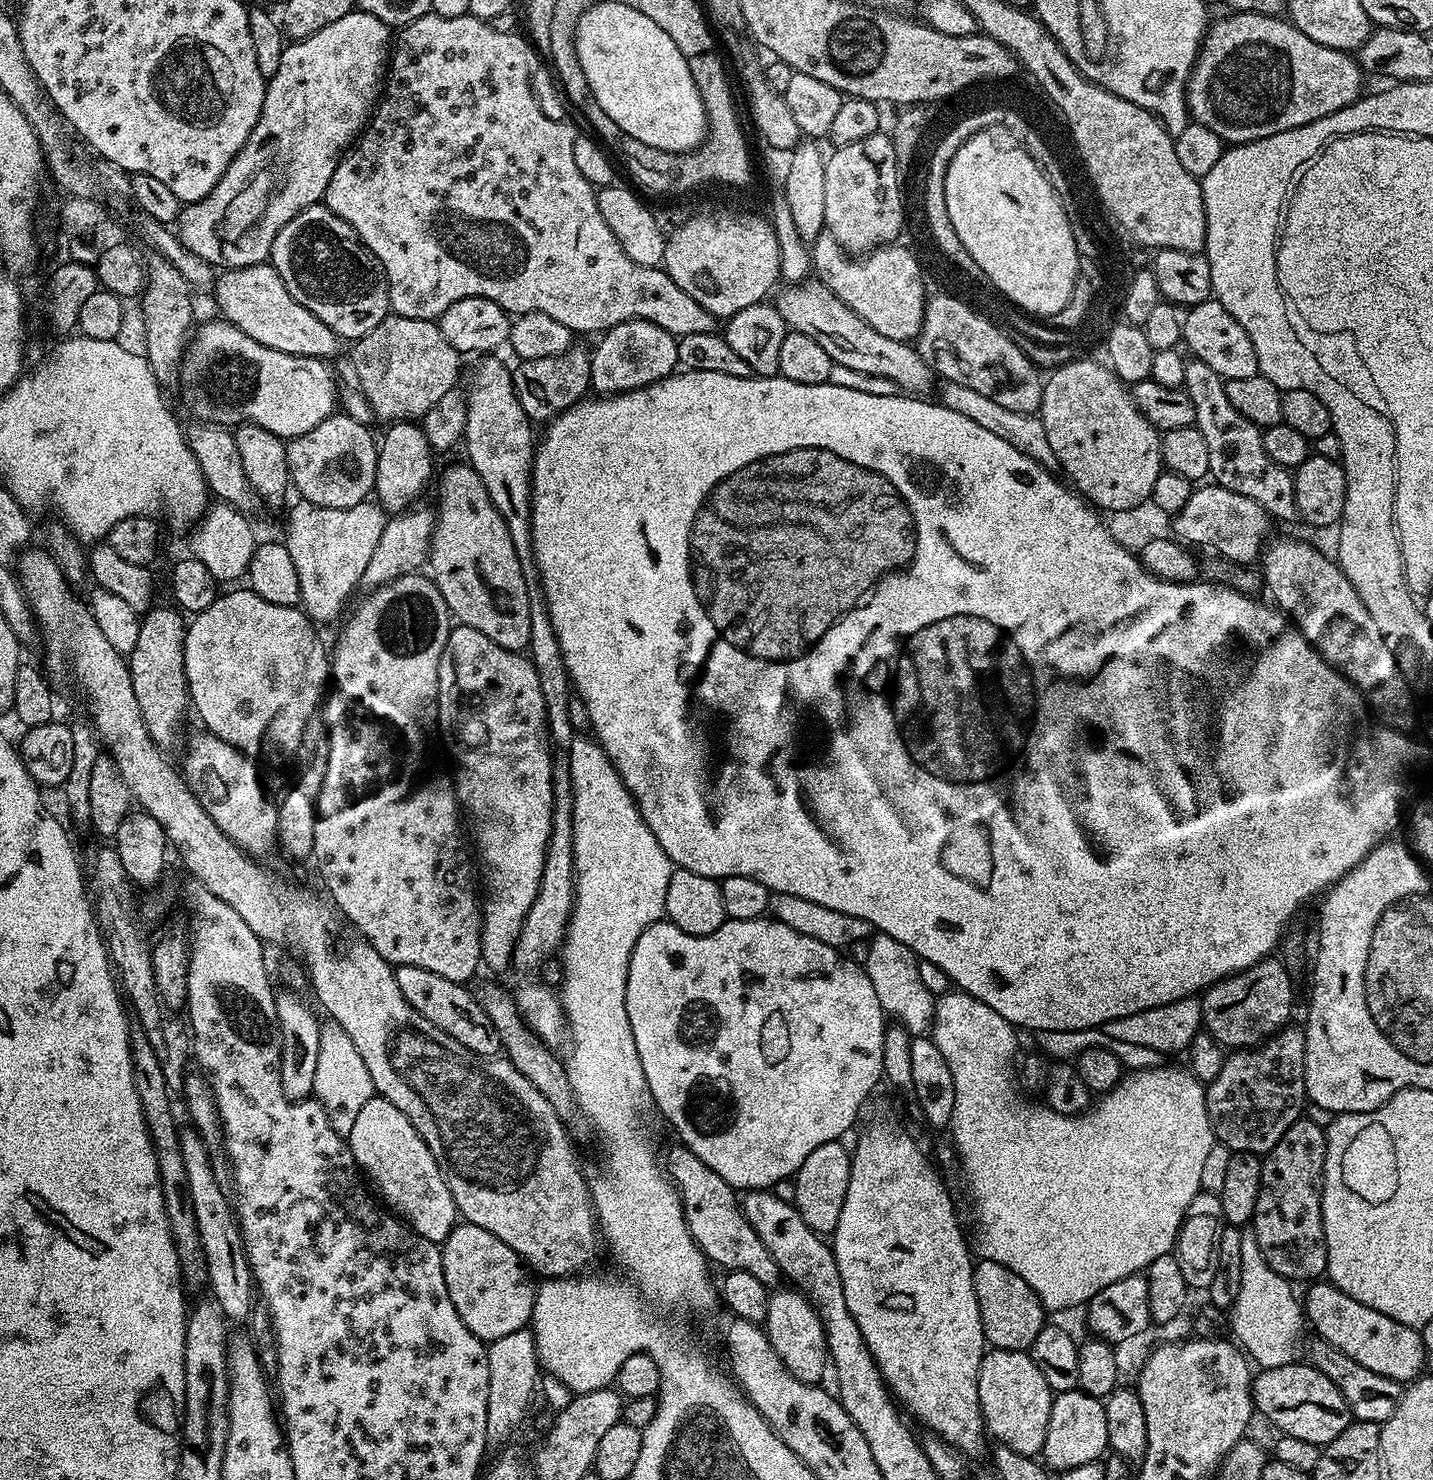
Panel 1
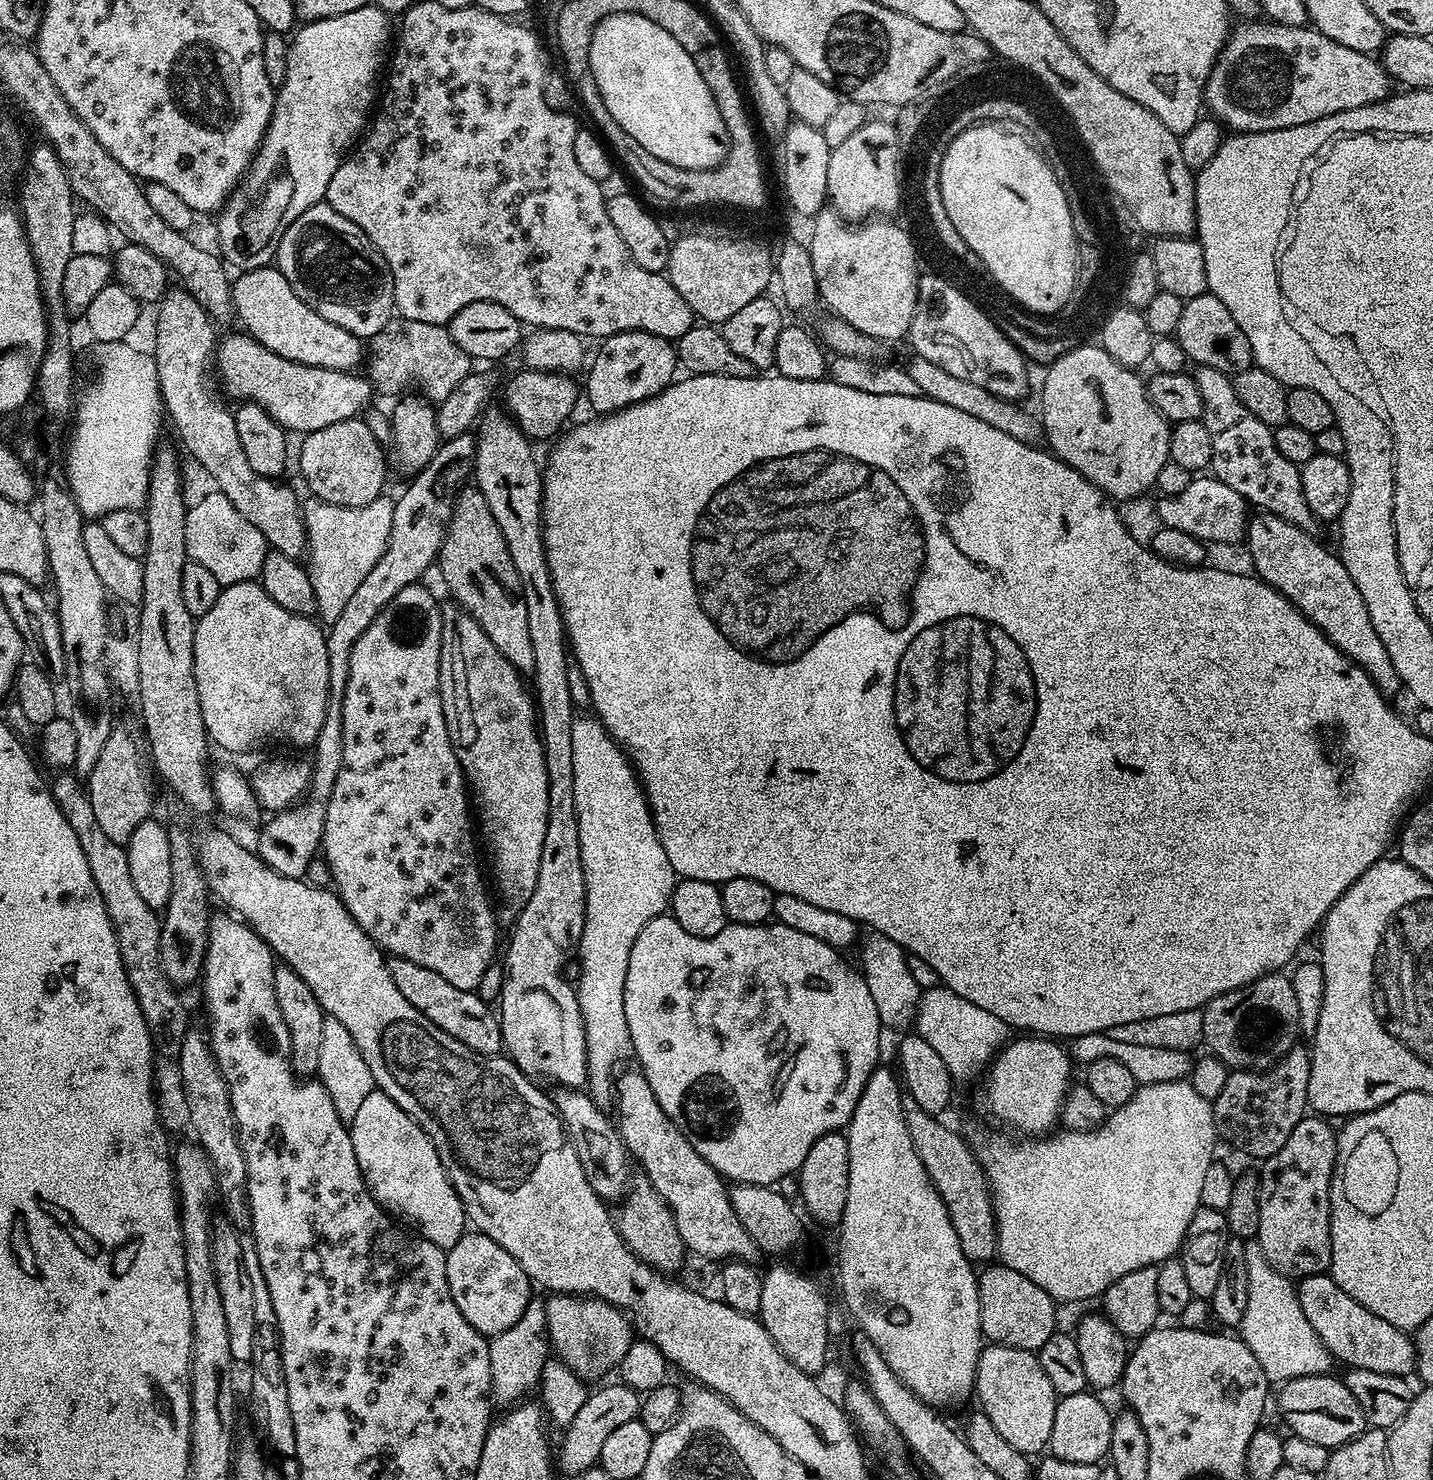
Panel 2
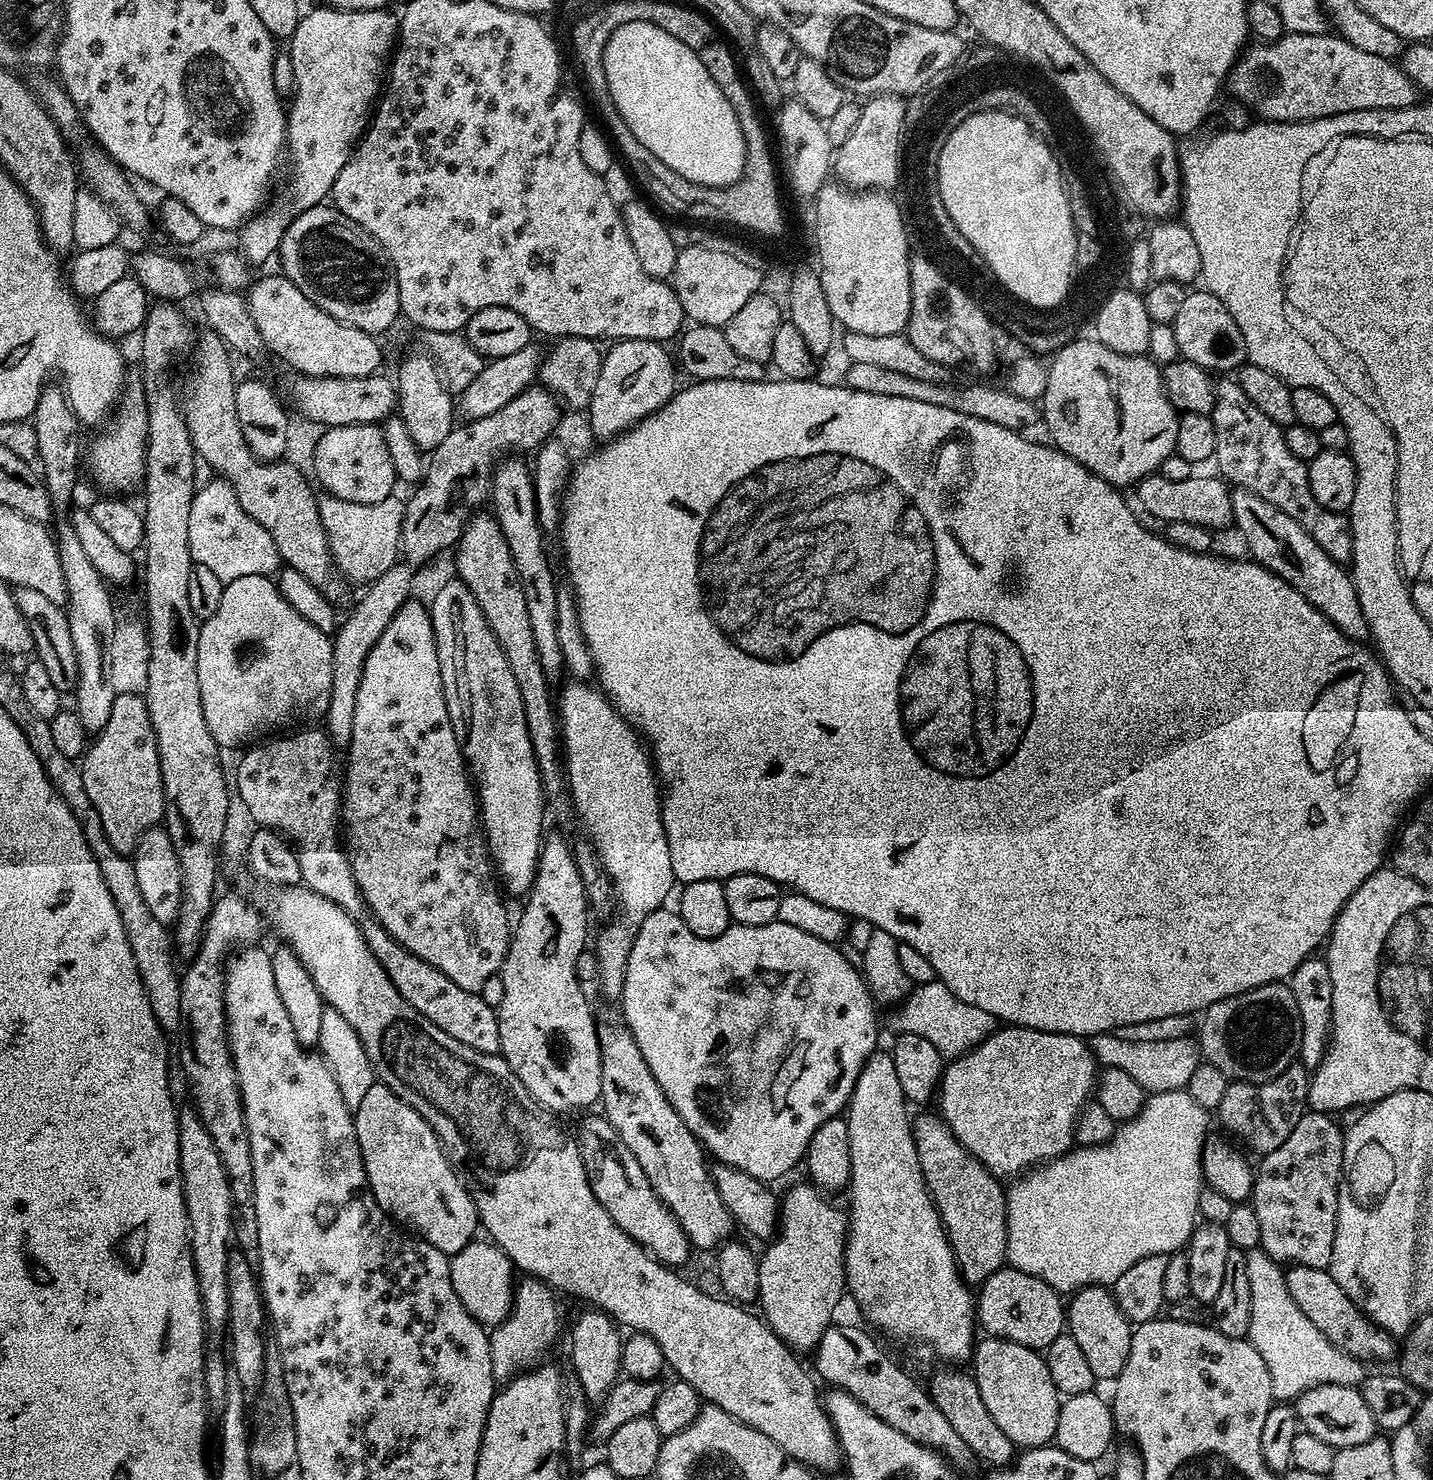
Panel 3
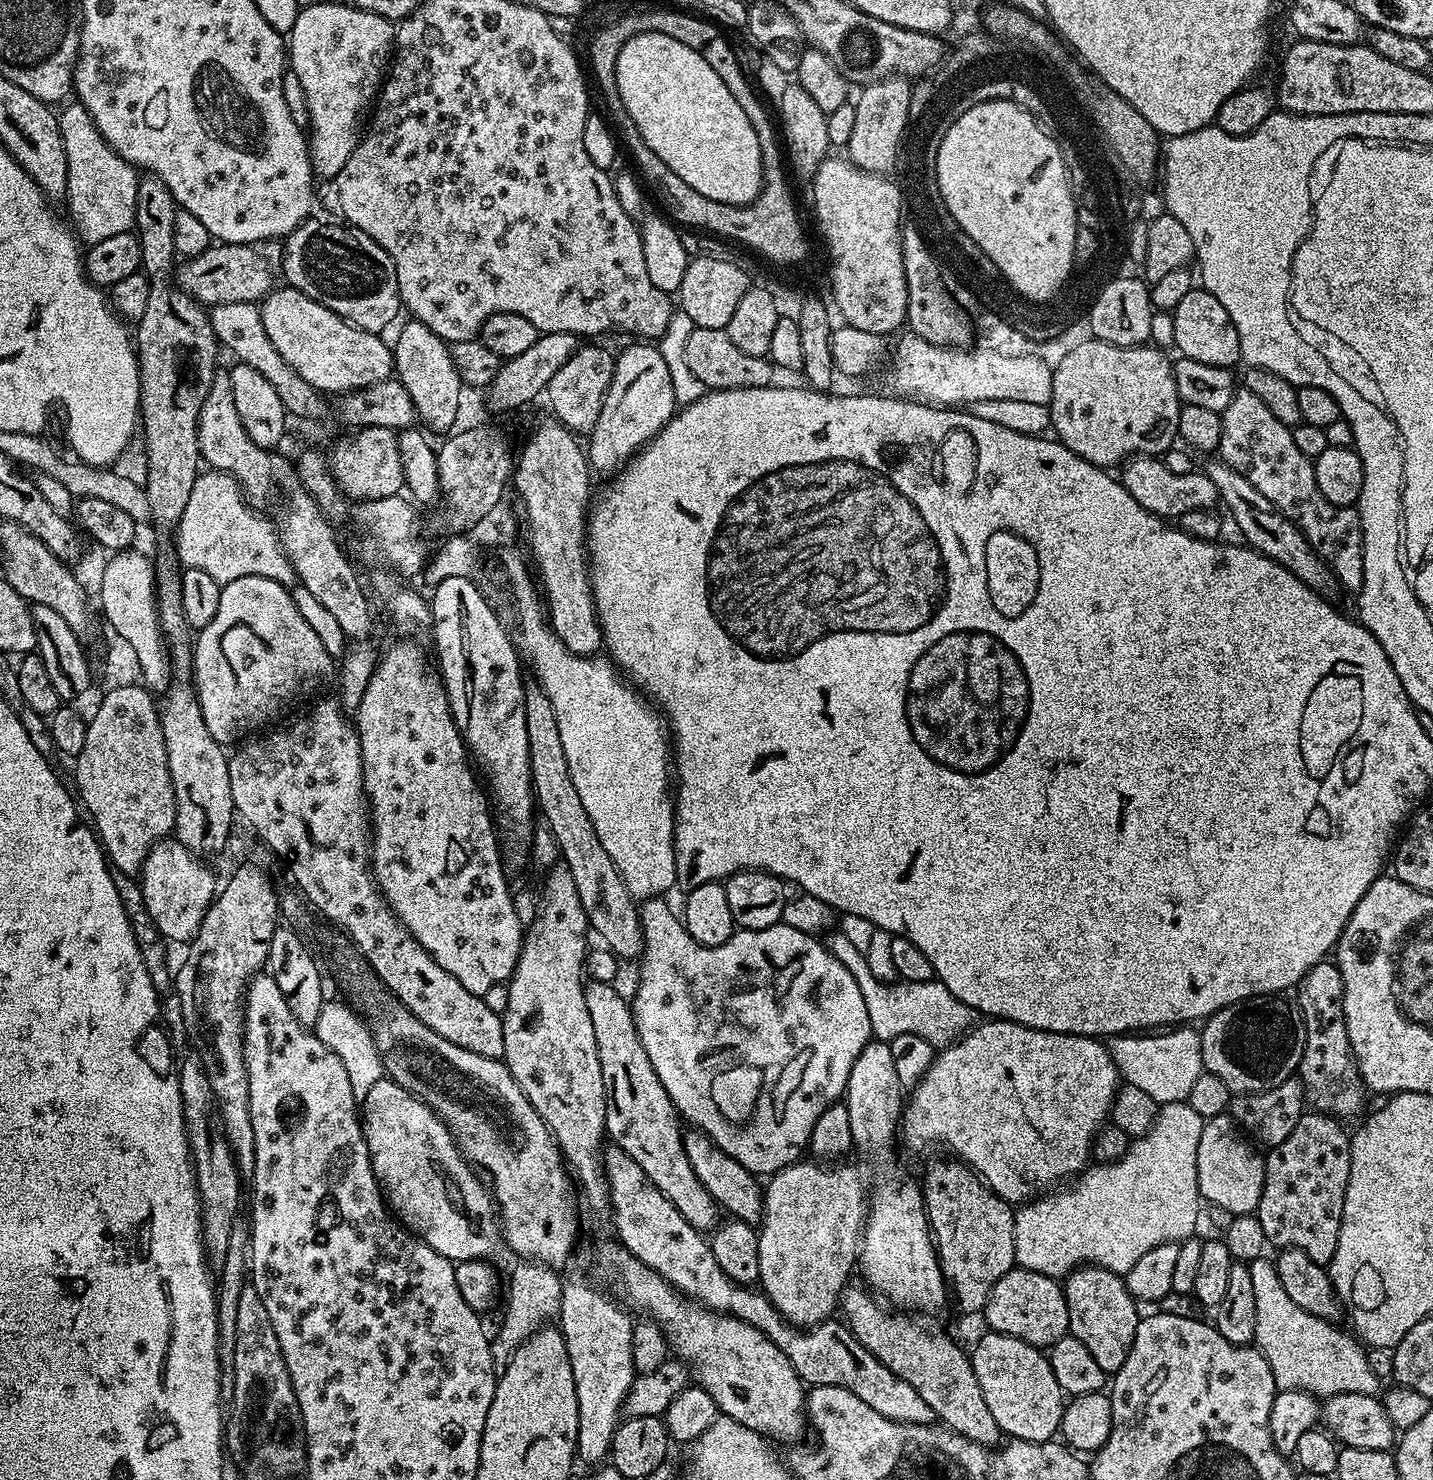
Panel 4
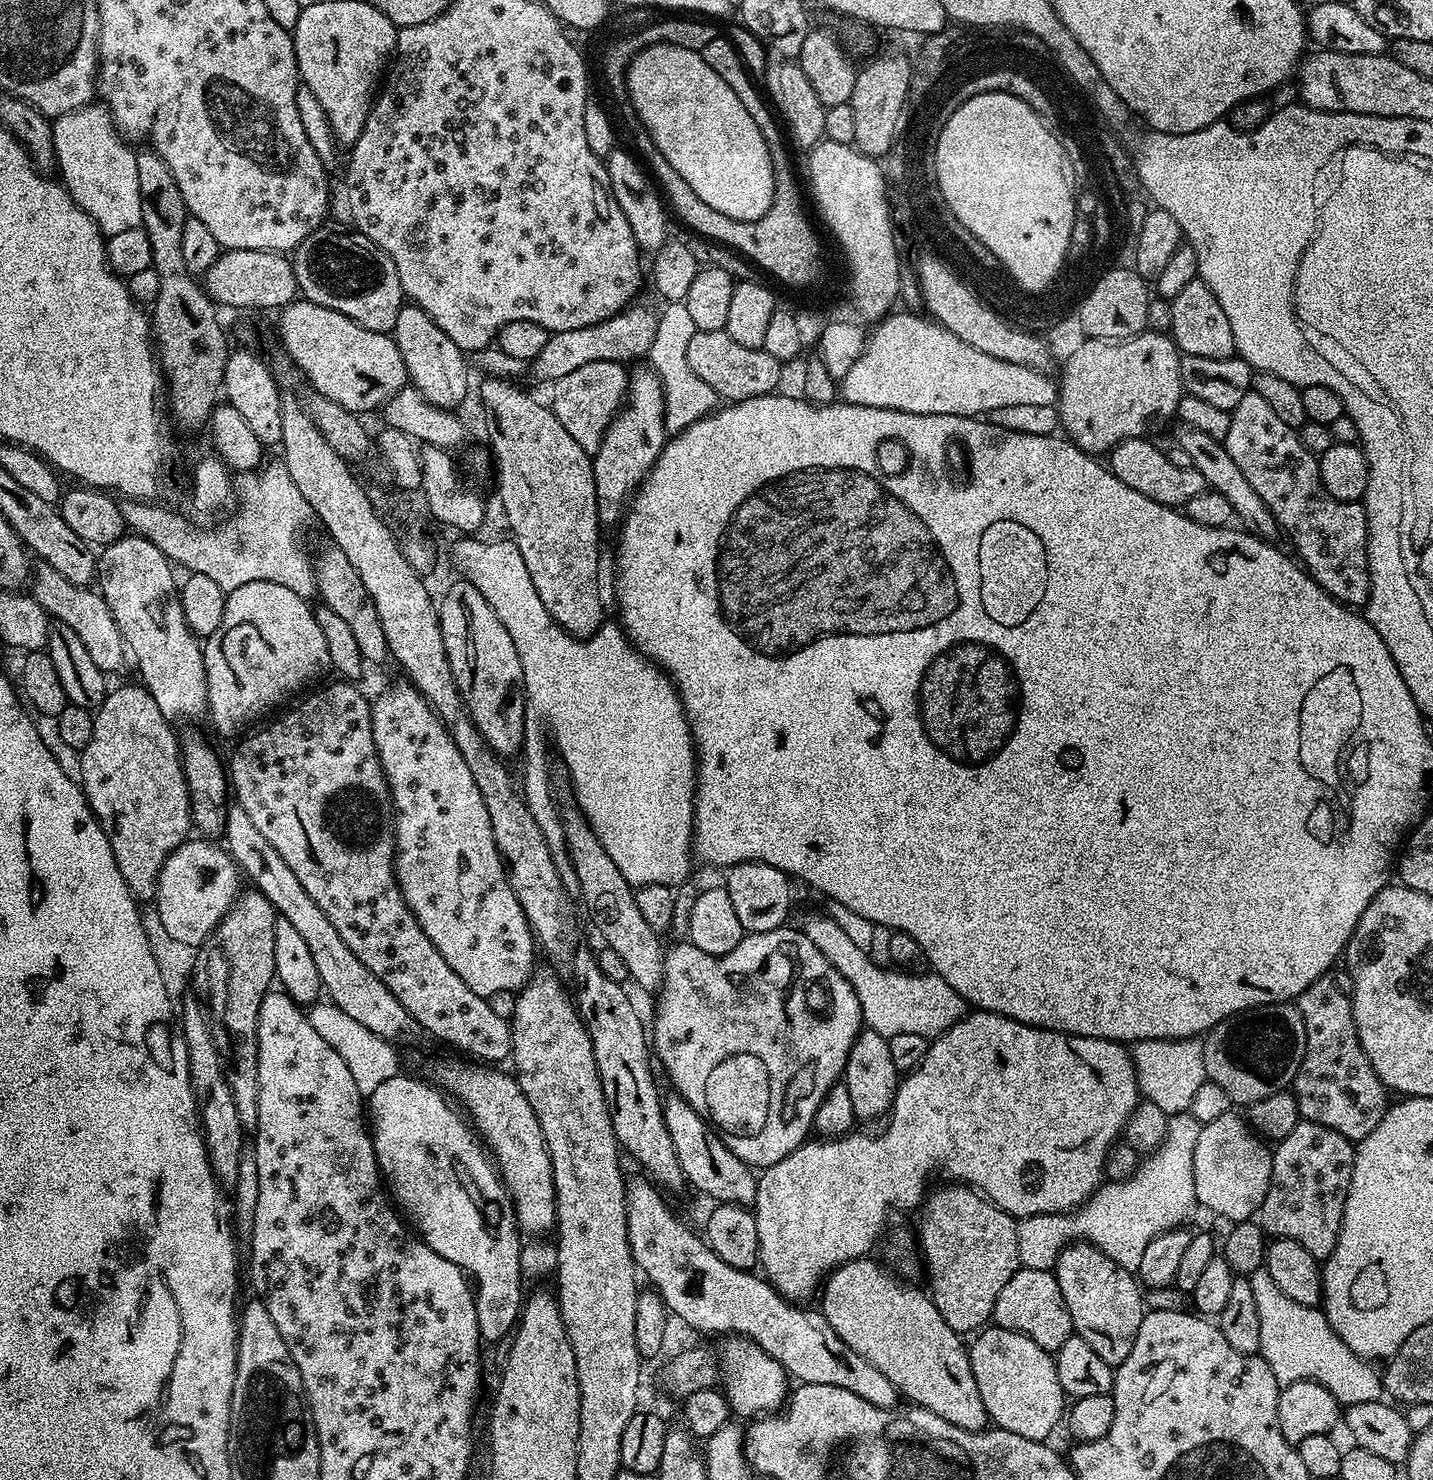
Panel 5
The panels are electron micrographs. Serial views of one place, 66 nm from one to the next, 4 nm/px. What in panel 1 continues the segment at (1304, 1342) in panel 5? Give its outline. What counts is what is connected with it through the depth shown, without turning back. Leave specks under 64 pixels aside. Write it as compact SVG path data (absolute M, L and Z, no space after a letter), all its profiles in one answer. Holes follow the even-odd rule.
M1251 1230L1241 1231L1242 1238L1242 1283L1238 1289L1238 1298L1234 1298L1230 1309L1230 1332L1235 1343L1246 1353L1249 1361L1257 1369L1277 1368L1293 1363L1297 1359L1296 1351L1300 1348L1300 1335L1306 1332L1306 1317L1301 1301L1293 1285L1282 1274L1270 1270L1262 1250L1258 1247L1258 1238Z

